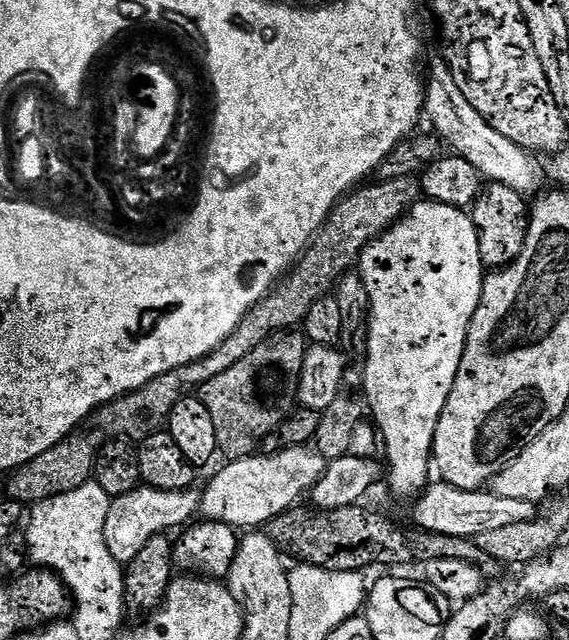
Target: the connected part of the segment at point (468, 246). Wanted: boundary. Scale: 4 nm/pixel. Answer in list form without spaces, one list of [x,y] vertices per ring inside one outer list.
[[[419,201],[402,216],[400,222],[395,223],[388,231],[382,232],[377,239],[373,239],[362,250],[360,260],[360,274],[364,285],[368,285],[368,297],[370,298],[370,329],[366,337],[366,358],[364,360],[364,390],[369,414],[377,426],[377,433],[381,442],[386,442],[386,455],[390,458],[390,471],[388,467],[388,479],[390,475],[390,487],[398,495],[417,496],[426,490],[431,482],[432,452],[434,438],[436,437],[436,425],[440,413],[444,413],[444,405],[454,388],[456,373],[460,369],[460,361],[464,357],[464,345],[468,337],[468,329],[472,317],[478,308],[478,302],[482,296],[482,281],[484,278],[484,264],[480,257],[480,241],[478,230],[474,227],[474,220],[463,208],[431,201]]]

